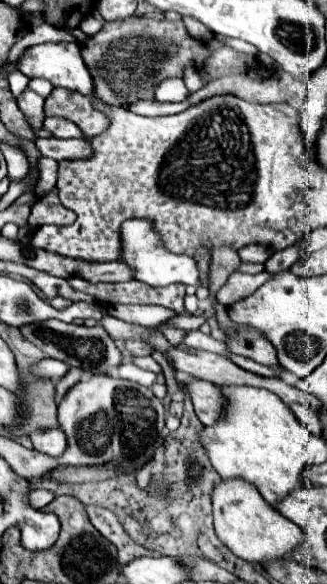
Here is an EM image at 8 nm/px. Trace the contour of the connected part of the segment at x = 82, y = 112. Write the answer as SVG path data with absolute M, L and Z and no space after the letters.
M54 89L46 97L44 113L74 121L84 131L84 135L98 135L104 131L104 127L108 127L108 119L92 107L90 97L68 89Z

